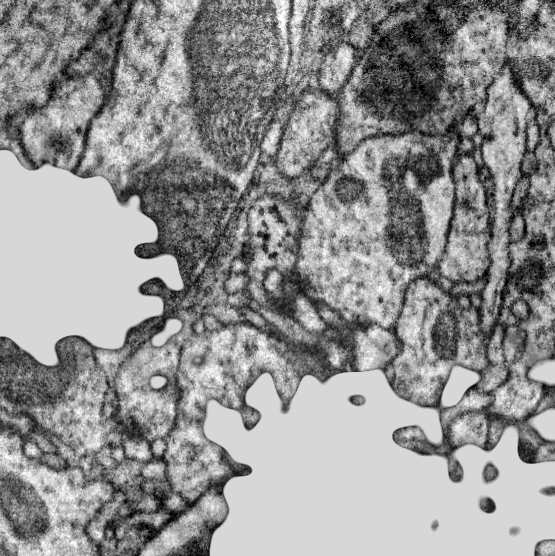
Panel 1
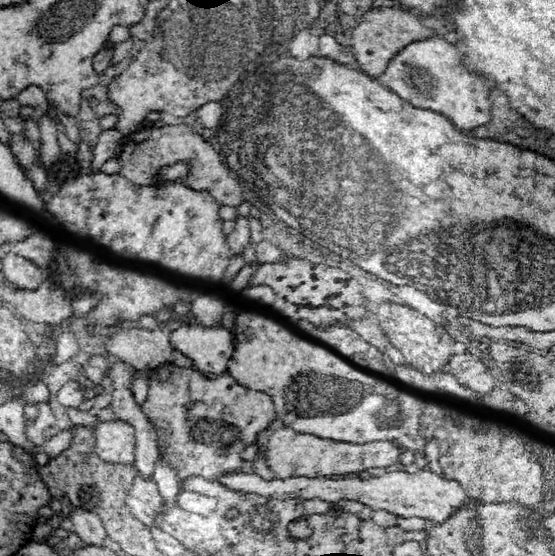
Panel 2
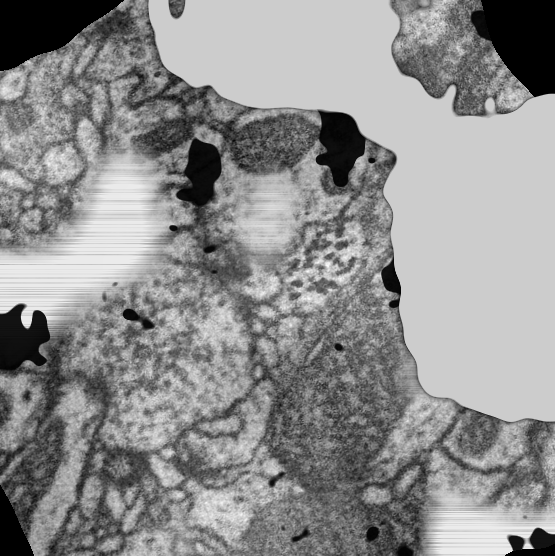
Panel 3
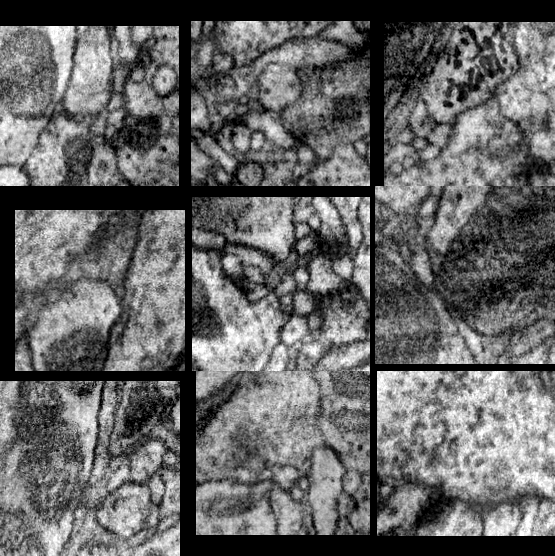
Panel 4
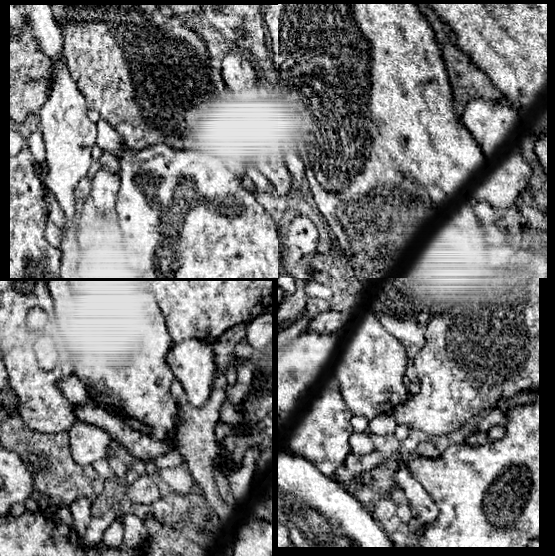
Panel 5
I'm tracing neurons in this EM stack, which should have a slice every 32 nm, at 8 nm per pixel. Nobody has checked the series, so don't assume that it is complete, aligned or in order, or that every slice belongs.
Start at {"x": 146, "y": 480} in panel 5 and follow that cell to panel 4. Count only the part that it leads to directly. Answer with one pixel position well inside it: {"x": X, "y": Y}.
{"x": 242, "y": 137}

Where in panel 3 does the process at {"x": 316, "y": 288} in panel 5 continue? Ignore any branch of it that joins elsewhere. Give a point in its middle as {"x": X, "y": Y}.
{"x": 287, "y": 326}

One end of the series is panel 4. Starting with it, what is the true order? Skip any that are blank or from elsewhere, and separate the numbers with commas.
4, 3, 2, 1, 5

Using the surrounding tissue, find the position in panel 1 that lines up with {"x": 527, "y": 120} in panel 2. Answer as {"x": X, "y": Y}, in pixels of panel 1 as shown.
{"x": 91, "y": 36}

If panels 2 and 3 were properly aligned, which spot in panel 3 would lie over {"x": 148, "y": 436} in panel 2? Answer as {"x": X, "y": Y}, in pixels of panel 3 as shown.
{"x": 96, "y": 156}

